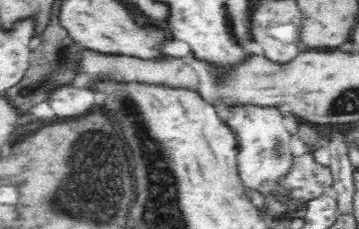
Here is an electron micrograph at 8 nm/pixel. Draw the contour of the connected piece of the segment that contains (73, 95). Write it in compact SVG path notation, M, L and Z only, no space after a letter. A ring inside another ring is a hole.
M67 85L53 89L47 95L47 100L55 117L75 117L75 115L81 115L93 107L95 95L89 89L77 89Z

